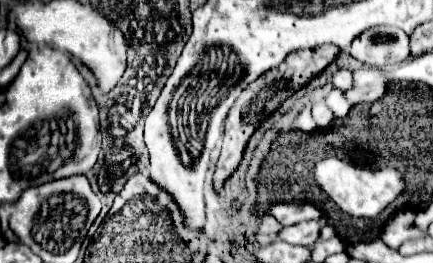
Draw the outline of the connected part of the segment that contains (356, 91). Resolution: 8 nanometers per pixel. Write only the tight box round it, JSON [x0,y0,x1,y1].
[346,66,390,104]

